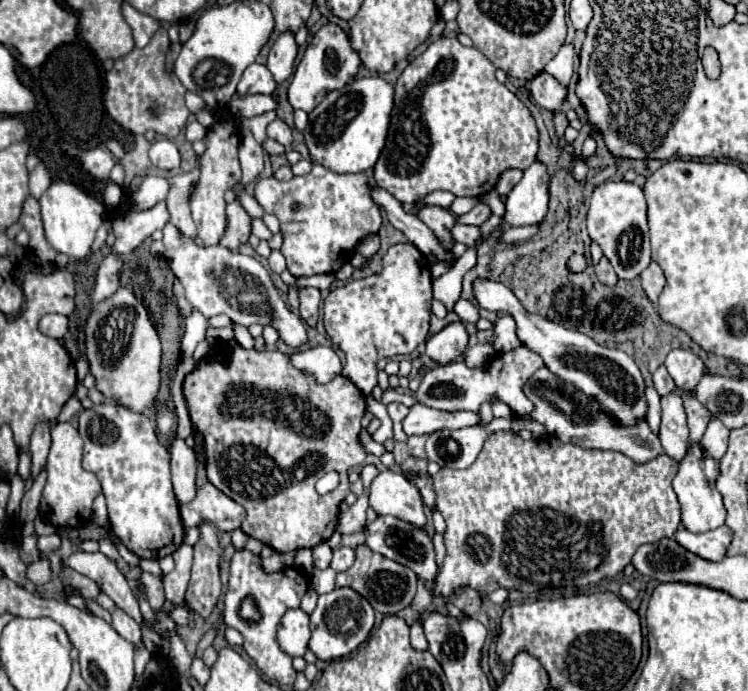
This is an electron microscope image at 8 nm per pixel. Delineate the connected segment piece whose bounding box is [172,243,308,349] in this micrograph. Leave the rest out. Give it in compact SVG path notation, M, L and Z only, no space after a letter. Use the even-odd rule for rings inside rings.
M194 243L194 269L172 269L172 271L182 281L186 289L186 299L206 319L224 313L234 323L244 327L250 327L254 323L260 323L262 327L274 325L280 341L284 341L292 349L298 349L308 343L306 335L308 325L296 313L288 311L286 303L280 299L276 287L272 285L268 271L254 257L232 253L220 245L214 249L214 247L198 247Z

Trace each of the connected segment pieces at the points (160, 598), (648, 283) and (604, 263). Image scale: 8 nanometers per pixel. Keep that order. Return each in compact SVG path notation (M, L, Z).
M142 571L140 575L140 581L144 585L144 593L146 593L146 599L150 603L152 609L162 609L164 605L164 587L162 587L162 579L156 579L156 575L148 575L146 571Z
M650 263L644 269L644 273L640 275L640 279L642 279L642 289L646 291L648 299L652 303L656 303L658 297L660 297L660 293L662 293L662 289L664 289L664 283L666 283L666 277L664 277L662 269L656 263Z
M600 259L600 263L596 265L596 277L598 277L598 281L600 283L604 283L606 287L614 287L616 285L616 281L618 281L618 277L616 277L616 273L614 273L614 269L612 269L612 265L608 263L608 259Z

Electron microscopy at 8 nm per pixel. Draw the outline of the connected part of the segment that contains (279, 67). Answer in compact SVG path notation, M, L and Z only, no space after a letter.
M282 33L278 37L278 41L274 43L274 47L270 49L268 55L268 71L272 73L276 85L282 85L294 71L294 59L298 53L298 45L294 41L292 33Z

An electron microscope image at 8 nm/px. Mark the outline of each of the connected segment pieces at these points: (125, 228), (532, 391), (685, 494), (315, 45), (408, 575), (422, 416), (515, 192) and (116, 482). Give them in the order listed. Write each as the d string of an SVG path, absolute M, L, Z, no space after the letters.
M166 201L156 203L156 207L150 207L148 211L132 211L124 217L118 217L114 221L114 253L130 253L136 249L146 237L150 237L154 231L164 229L164 225L170 221Z
M546 367L538 369L524 387L528 399L536 405L532 411L532 419L542 423L550 435L556 435L564 443L574 443L584 449L612 449L628 455L636 463L646 463L658 455L662 455L662 445L658 435L654 435L646 421L640 421L634 427L622 427L612 417L600 411L598 403L588 395L578 391L574 385L562 383L556 375L552 375Z
M694 445L690 453L680 461L680 471L674 477L674 491L680 501L682 511L682 525L692 533L706 533L710 529L716 529L724 525L726 509L722 505L722 497L714 487L714 481L718 477L718 461L714 459L702 459L700 445Z
M324 25L308 43L306 53L296 67L296 73L292 77L292 83L288 87L288 101L294 109L302 109L310 113L324 97L326 93L344 87L358 71L360 67L360 57L358 53L350 47L348 35L338 27L338 25Z
M366 545L356 549L354 565L350 569L346 569L344 573L340 573L336 579L336 587L352 587L374 607L374 611L378 611L382 615L394 615L394 613L402 611L404 607L408 607L416 595L416 583L418 583L418 577L410 567L390 561L390 559L370 551Z
M418 403L410 407L410 413L402 421L402 429L408 437L412 437L412 435L430 435L440 429L460 429L468 425L478 425L478 421L480 421L478 413L466 413L466 411L446 413Z
M534 161L520 183L506 197L506 213L502 215L504 225L524 227L538 225L548 211L548 173L546 167Z
M100 403L80 413L78 431L84 439L84 469L92 471L102 483L112 533L142 559L162 559L172 555L184 541L184 525L170 481L170 453L160 445L154 423L146 415L132 413L122 405Z

